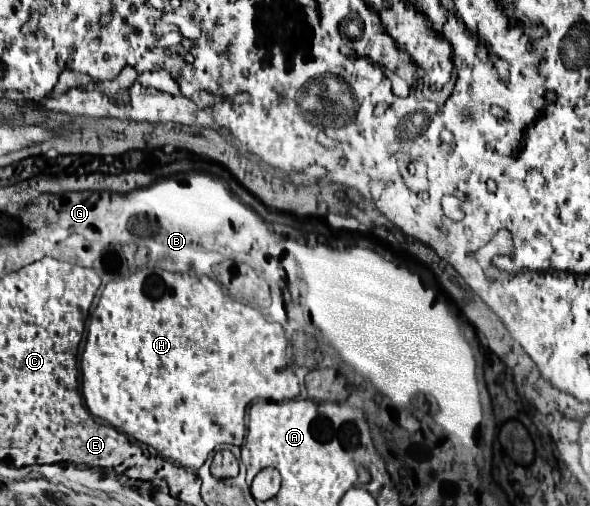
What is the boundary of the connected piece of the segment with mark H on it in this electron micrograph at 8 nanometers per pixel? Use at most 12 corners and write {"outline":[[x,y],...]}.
{"outline":[[207,277],[105,285],[83,397],[165,459],[299,397],[279,323]]}

